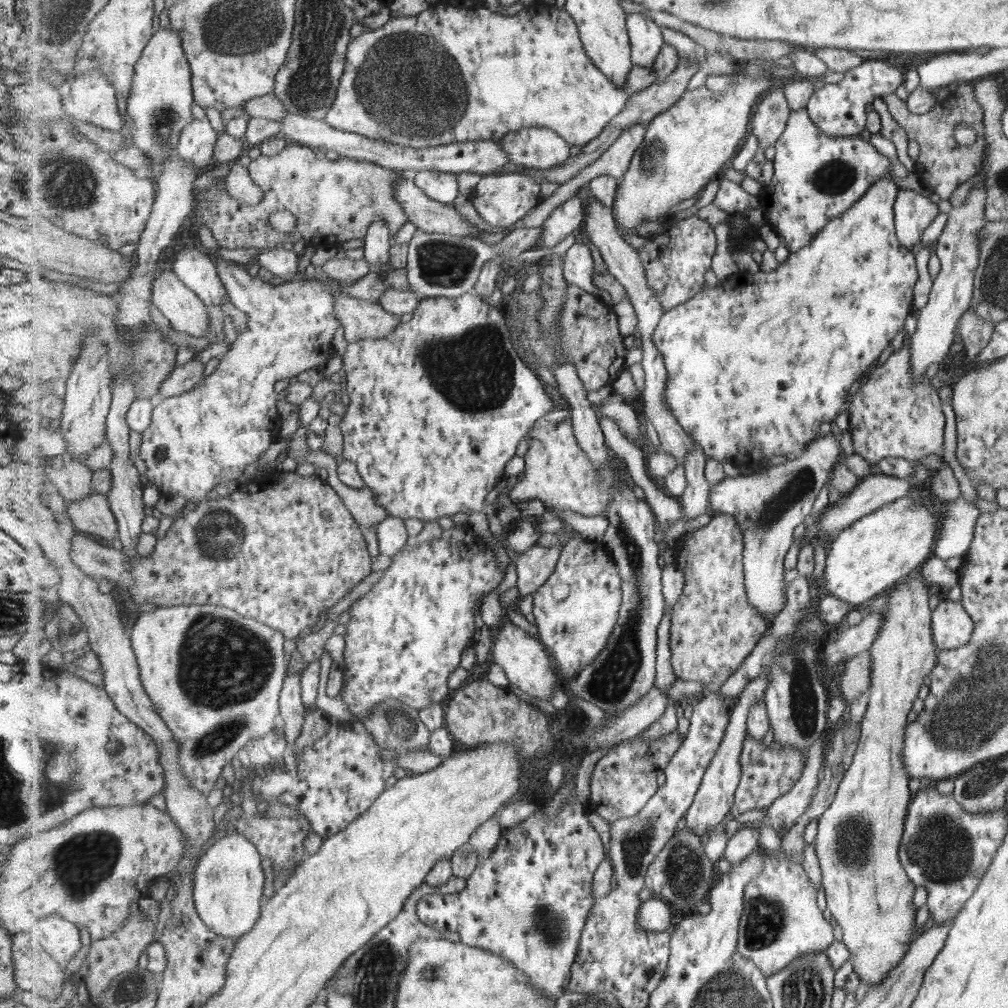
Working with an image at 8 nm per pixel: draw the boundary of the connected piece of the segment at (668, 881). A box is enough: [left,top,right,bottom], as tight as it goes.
[647,826,715,918]

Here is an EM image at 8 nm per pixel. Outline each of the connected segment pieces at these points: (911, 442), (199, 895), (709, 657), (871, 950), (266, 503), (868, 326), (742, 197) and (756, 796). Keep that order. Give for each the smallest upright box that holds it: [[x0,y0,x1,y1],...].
[[847,341,945,465],[194,834,265,939],[671,514,771,692],[815,575,939,988],[71,472,371,639],[653,173,919,466],[711,180,763,215],[730,734,808,819]]

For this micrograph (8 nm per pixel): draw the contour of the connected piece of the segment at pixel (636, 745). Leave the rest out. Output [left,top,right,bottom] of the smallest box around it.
[590,731,686,825]

